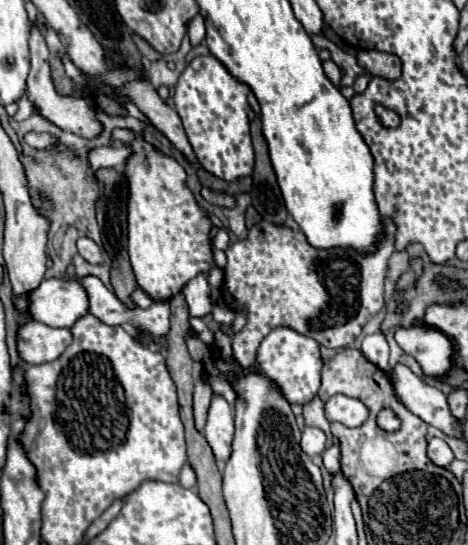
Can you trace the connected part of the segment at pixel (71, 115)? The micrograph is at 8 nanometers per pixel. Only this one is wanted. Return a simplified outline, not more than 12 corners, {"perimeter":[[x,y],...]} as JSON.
{"perimeter":[[31,28],[27,94],[55,126],[87,140],[101,134],[93,100],[61,96],[49,48]]}

